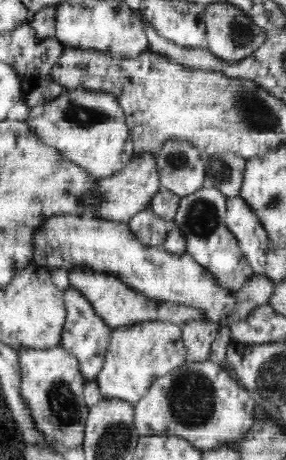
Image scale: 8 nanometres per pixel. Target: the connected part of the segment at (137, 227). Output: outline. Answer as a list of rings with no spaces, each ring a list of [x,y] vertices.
[[[150,207],[136,213],[128,221],[131,231],[148,246],[162,245],[167,237],[170,224],[160,218]]]

